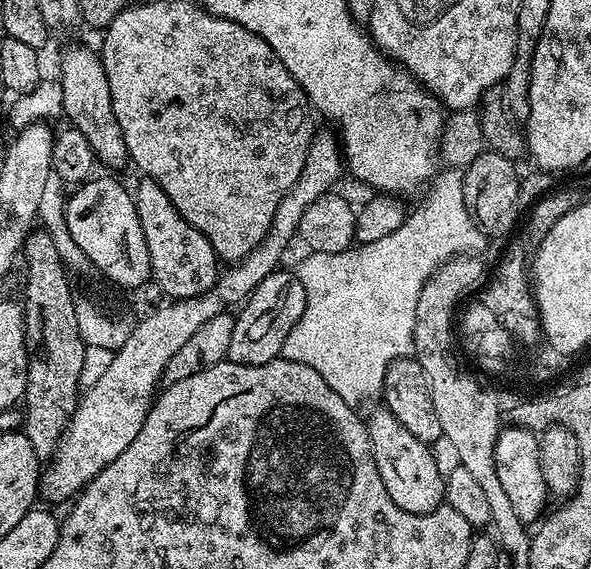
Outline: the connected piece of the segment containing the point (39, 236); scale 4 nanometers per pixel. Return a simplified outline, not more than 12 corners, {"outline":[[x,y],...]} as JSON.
{"outline":[[53,238],[23,242],[27,391],[40,462],[79,404],[89,349]]}

